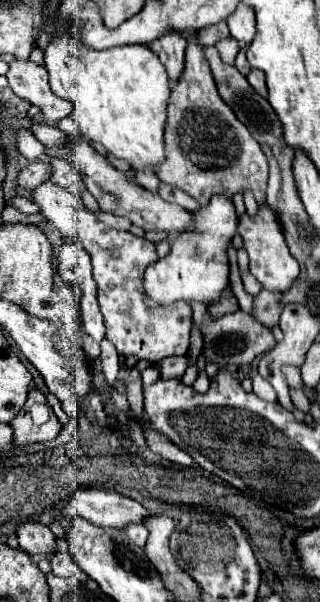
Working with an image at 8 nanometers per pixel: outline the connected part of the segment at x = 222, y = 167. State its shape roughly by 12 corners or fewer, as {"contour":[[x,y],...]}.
{"contour":[[200,44],[172,88],[164,184],[202,206],[250,190],[266,154],[220,98]]}

